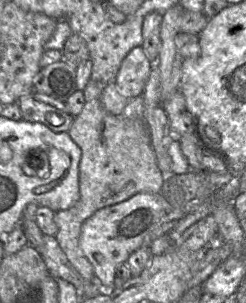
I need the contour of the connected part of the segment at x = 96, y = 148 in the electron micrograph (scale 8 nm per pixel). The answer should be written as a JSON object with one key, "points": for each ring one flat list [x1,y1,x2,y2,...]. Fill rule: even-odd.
{"points":[[90,79,83,90,85,102,82,111,74,117,69,128,69,136,81,149,79,163,79,192,78,201,69,209,55,212,54,219,58,231,55,235,57,242,66,254,70,263,81,277,88,281,96,281,92,264,79,246,82,224,97,210,126,201,138,193,163,193,164,177,160,171,146,121,143,117,125,117,107,112,102,103,101,95,106,84]]}

